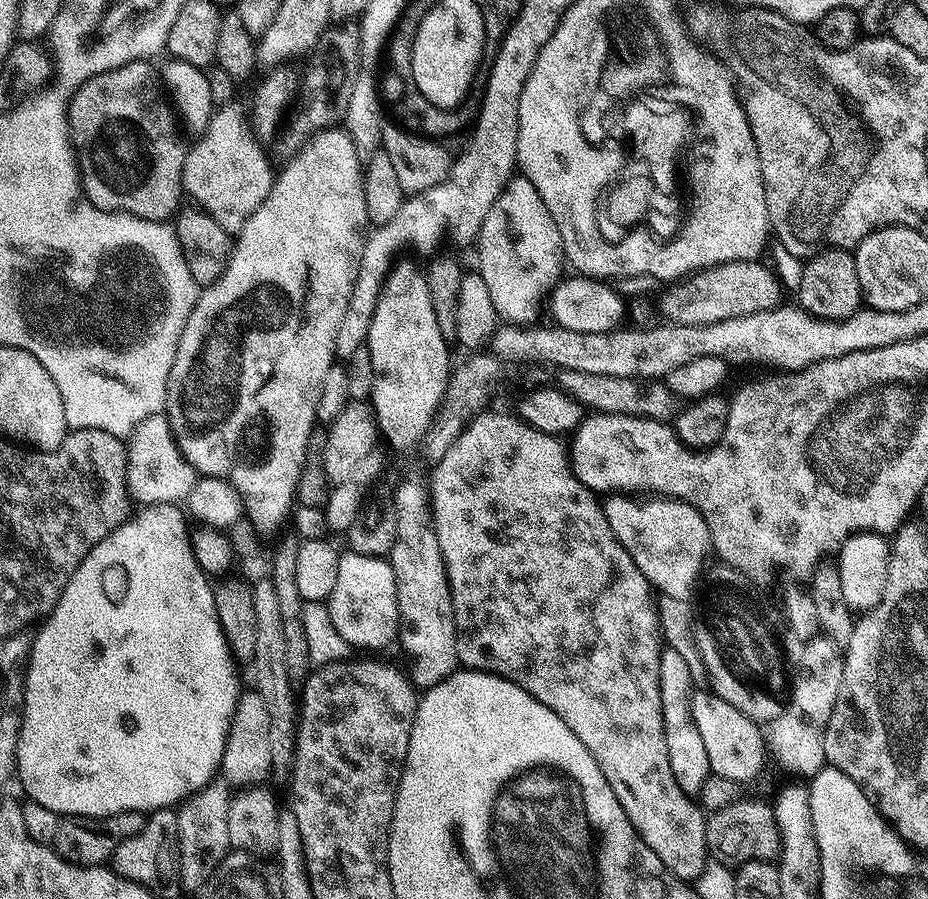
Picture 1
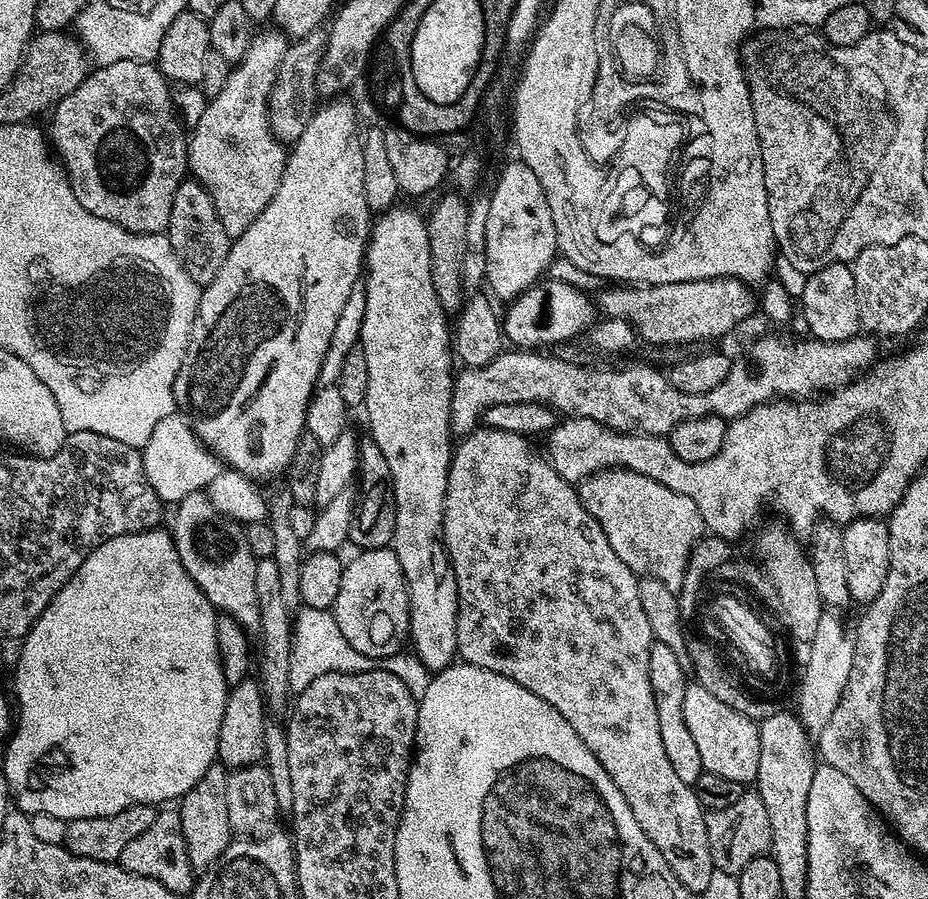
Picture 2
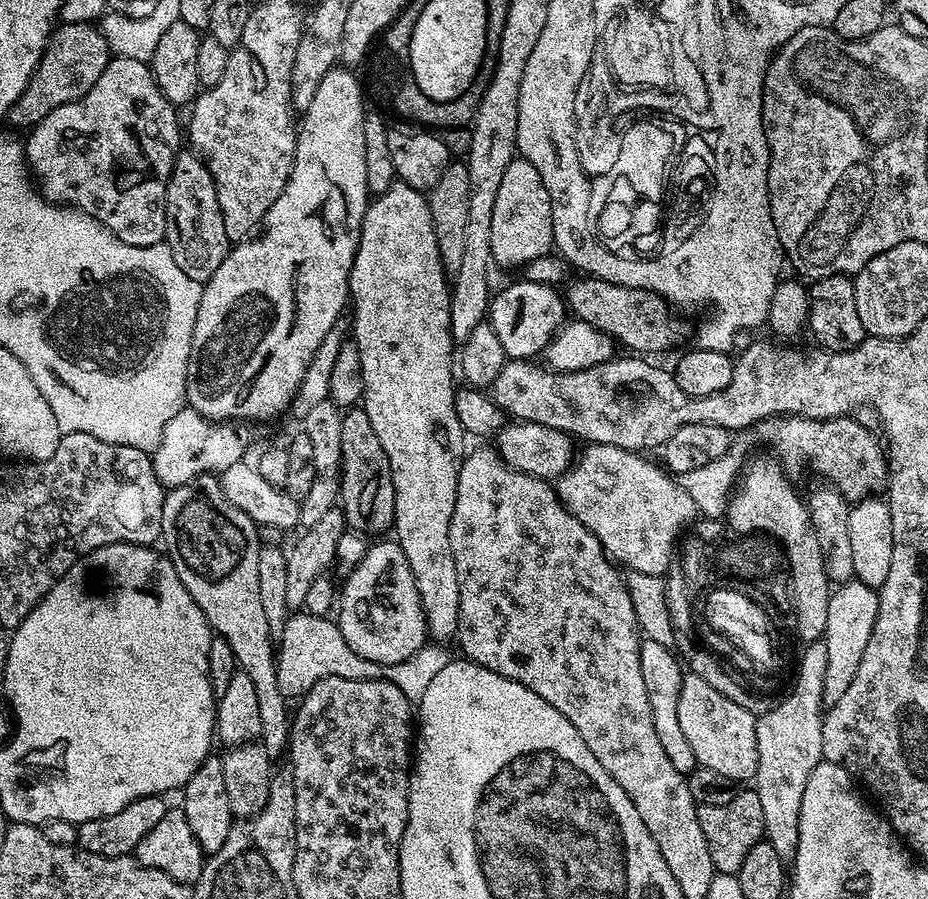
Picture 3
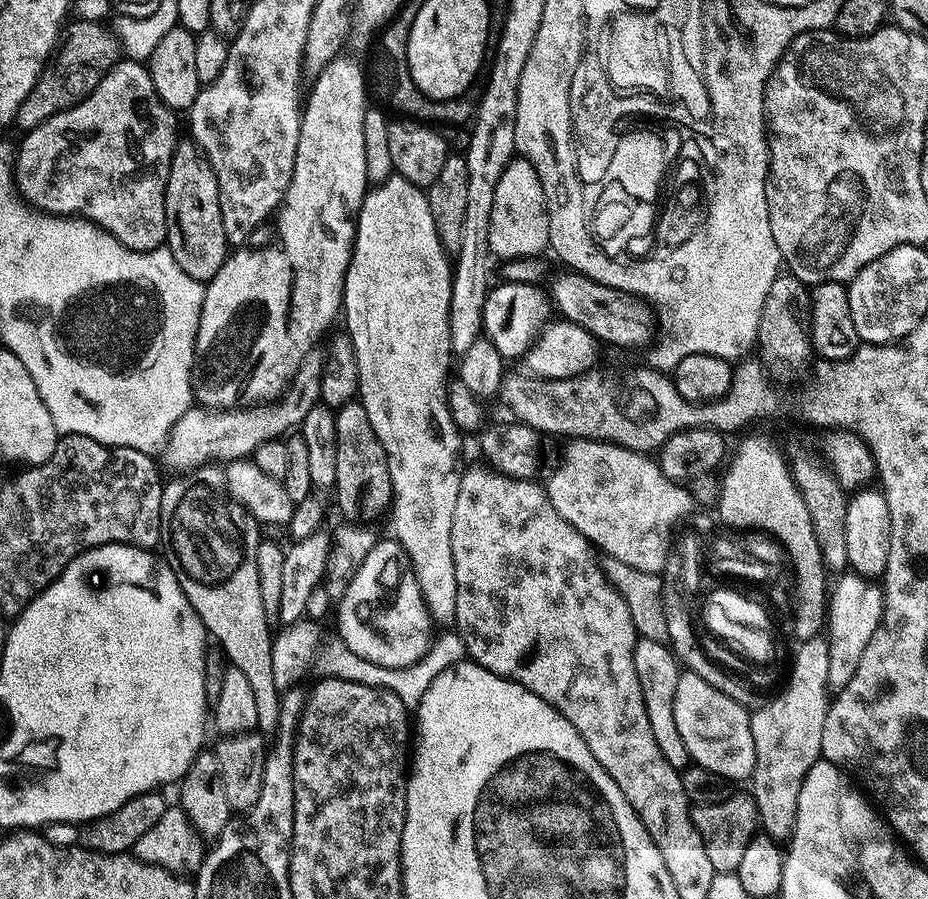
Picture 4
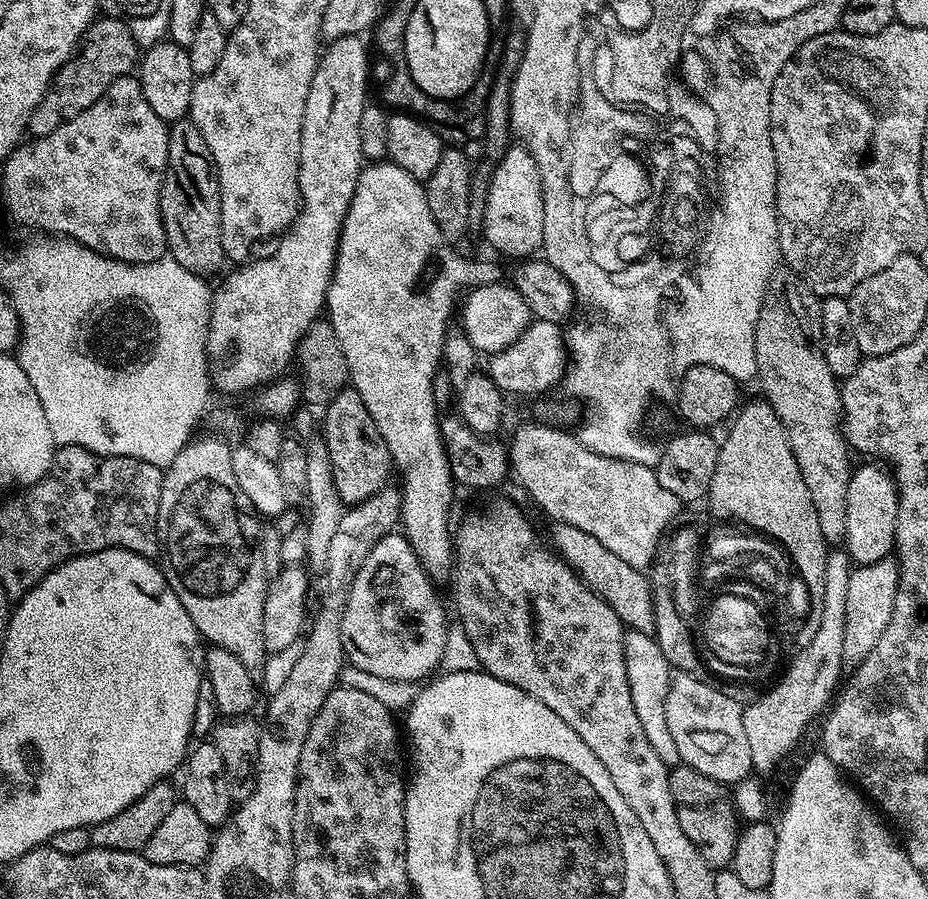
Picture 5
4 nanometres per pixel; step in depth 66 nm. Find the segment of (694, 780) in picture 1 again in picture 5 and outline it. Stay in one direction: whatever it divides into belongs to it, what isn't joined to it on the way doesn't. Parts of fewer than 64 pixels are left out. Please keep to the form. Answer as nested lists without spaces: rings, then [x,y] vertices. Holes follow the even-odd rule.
[[[629,631],[624,637],[624,657],[626,658],[626,676],[630,682],[630,698],[634,701],[634,708],[638,713],[638,719],[642,721],[642,730],[650,741],[650,747],[662,758],[662,762],[669,766],[681,763],[678,754],[678,745],[674,742],[674,733],[670,730],[666,719],[666,694],[670,694],[670,682],[674,675],[674,669],[666,662],[666,654],[662,654],[662,646],[658,646],[655,636],[647,636],[641,632]]]

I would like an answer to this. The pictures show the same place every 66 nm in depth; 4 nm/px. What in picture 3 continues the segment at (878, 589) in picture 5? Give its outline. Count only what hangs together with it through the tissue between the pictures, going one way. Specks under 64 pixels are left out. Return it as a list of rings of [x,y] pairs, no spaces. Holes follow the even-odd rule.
[[[851,579],[841,584],[829,595],[826,610],[826,630],[822,643],[826,648],[826,674],[824,675],[823,703],[831,706],[846,694],[854,674],[858,674],[858,662],[862,662],[862,654],[866,654],[866,642],[870,642],[870,634],[874,630],[874,622],[878,618],[880,598],[877,589],[866,586],[858,579]]]

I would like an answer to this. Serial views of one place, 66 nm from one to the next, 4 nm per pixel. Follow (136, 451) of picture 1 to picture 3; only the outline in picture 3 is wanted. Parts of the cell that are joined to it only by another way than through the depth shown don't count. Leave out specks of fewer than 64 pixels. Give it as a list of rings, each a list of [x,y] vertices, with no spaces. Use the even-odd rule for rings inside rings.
[[[187,406],[181,408],[178,414],[174,414],[174,418],[170,418],[170,422],[166,422],[162,438],[155,452],[151,453],[152,465],[158,474],[160,483],[165,489],[177,488],[199,476],[219,474],[230,466],[241,463],[245,459],[244,451],[248,448],[248,432],[244,428],[247,427],[236,422],[207,420],[205,416]]]

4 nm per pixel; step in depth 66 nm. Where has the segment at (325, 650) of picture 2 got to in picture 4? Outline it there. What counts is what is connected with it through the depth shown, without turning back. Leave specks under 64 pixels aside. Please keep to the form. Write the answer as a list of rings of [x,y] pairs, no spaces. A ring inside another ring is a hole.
[[[305,618],[296,620],[293,624],[285,625],[279,632],[275,633],[272,641],[272,657],[274,658],[274,686],[281,690],[295,688],[301,683],[300,678],[307,672],[312,664],[312,659],[320,652],[320,668],[325,677],[333,676],[342,682],[358,682],[358,686],[374,686],[378,690],[393,692],[402,698],[402,706],[410,710],[420,707],[426,690],[430,690],[430,682],[442,674],[450,666],[454,666],[459,660],[465,659],[466,653],[460,633],[455,630],[444,630],[435,637],[432,647],[427,655],[418,663],[409,668],[390,668],[378,666],[376,662],[366,662],[346,642],[339,638],[328,640],[320,648],[320,628],[317,621]]]

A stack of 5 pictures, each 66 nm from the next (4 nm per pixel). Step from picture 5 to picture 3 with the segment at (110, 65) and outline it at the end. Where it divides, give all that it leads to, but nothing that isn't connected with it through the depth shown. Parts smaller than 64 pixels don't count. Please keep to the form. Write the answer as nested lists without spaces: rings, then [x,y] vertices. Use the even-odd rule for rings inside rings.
[[[61,23],[48,38],[42,58],[26,86],[26,90],[10,106],[7,123],[16,128],[31,130],[50,110],[58,110],[58,106],[66,106],[66,102],[74,102],[98,82],[102,70],[106,70],[110,59],[110,49],[106,38],[99,27],[91,23],[65,24]]]

